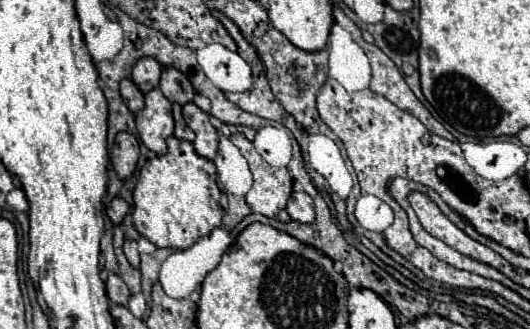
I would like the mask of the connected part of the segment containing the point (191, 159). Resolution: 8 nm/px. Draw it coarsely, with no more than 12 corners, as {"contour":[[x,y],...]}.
{"contour":[[167,139],[133,191],[133,225],[187,249],[221,225],[213,161]]}

